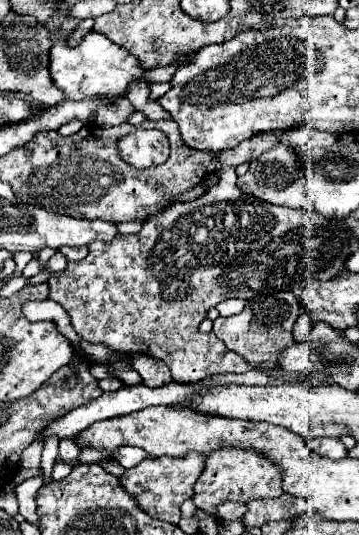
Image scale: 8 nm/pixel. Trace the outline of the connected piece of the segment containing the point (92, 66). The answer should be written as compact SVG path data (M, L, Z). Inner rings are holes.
M48 29L48 31L50 39L54 39L54 51L50 53L50 75L54 79L54 85L60 87L68 99L80 101L86 97L100 97L106 101L114 101L128 93L130 83L134 81L150 83L144 79L146 69L138 63L138 59L132 57L126 49L114 45L104 35L90 31L78 47L70 49L66 47L66 39L60 37L60 29Z

